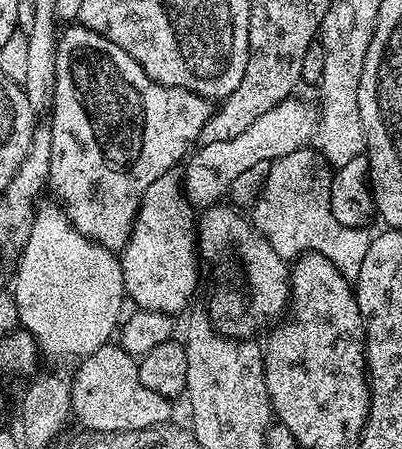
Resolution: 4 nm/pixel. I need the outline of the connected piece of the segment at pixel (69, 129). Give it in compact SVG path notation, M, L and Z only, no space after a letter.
M72 23L65 29L68 30L65 33L63 30L56 42L56 91L50 108L50 116L52 115L52 118L50 118L52 150L50 151L50 171L48 172L47 188L50 193L52 189L54 195L52 197L55 203L60 206L61 211L68 217L69 223L81 235L88 237L89 240L96 242L102 248L111 251L122 251L128 246L128 240L132 234L132 224L136 221L136 213L140 210L140 199L143 197L146 187L150 187L150 183L154 183L154 179L159 179L160 176L173 172L189 156L190 150L200 140L200 132L210 119L214 105L209 98L202 96L200 93L182 87L160 85L157 81L151 81L146 75L146 71L142 71L142 67L138 67L138 63L134 63L134 59L130 59L130 55L126 55L126 51L122 51L122 47L110 43L110 39L100 37L86 26Z

